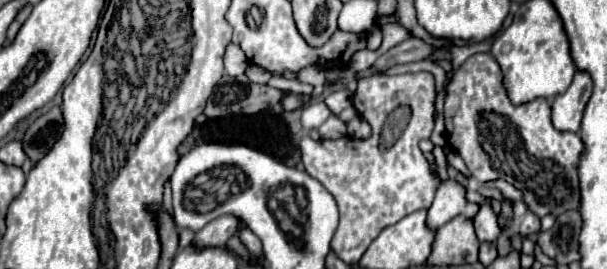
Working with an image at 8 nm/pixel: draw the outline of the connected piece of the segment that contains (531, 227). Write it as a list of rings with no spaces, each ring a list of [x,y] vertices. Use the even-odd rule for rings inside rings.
[[[527,211],[521,227],[519,227],[519,233],[525,237],[525,235],[531,235],[531,233],[539,233],[541,231],[541,219],[535,217],[535,213]]]

